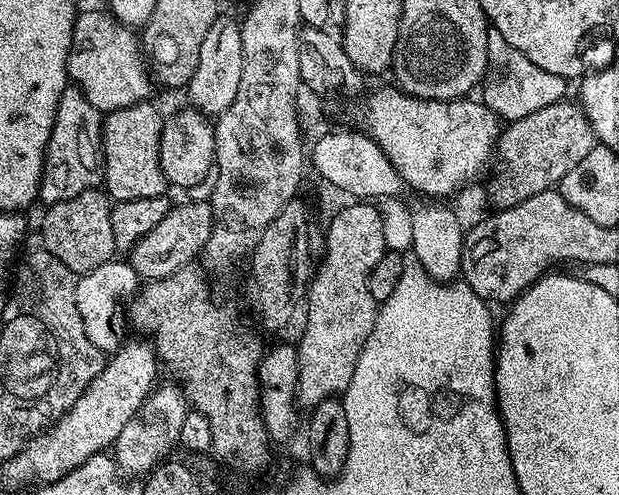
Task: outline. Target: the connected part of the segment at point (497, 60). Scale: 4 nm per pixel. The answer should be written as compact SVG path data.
M492 26L487 33L487 53L491 74L484 84L485 92L479 95L479 99L480 102L491 105L495 114L502 120L512 121L519 117L527 117L527 113L547 109L547 105L562 102L566 98L566 79L559 77L559 73L539 69L539 65L527 61L527 57L523 57L523 53L511 49L511 45L507 45L507 41L503 41L503 33L499 33L499 29Z

